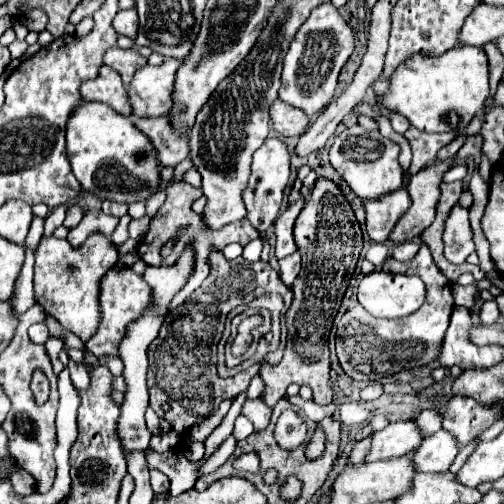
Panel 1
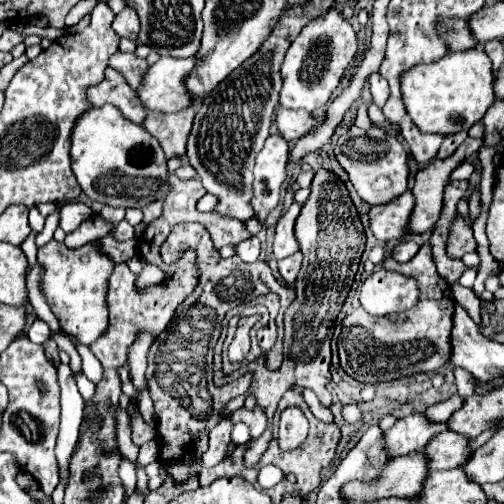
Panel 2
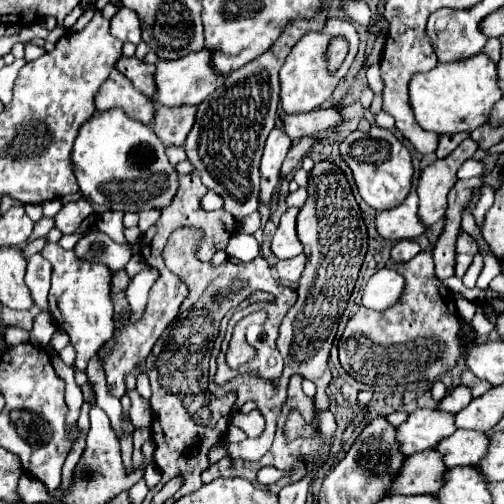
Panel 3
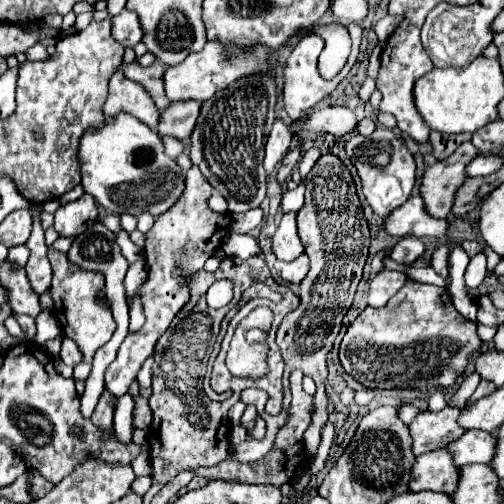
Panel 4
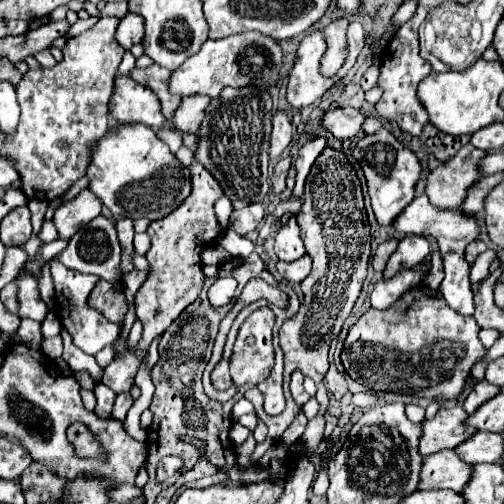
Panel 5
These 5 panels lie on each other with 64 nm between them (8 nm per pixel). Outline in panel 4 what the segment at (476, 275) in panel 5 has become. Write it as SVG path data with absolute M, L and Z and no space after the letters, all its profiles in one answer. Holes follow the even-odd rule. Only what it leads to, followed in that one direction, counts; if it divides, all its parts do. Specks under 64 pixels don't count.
M478 252L478 254L470 260L470 264L468 264L468 268L466 268L466 276L464 276L466 286L468 286L468 288L478 288L478 286L482 284L484 276L486 276L486 256L484 256L482 252Z

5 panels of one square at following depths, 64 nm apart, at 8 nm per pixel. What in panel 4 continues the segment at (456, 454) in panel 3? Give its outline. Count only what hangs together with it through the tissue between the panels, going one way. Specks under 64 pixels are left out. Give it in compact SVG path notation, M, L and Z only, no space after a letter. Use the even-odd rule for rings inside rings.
M466 430L460 440L454 440L446 446L448 452L452 452L452 460L456 466L472 464L472 462L484 462L492 460L494 456L496 438L484 430Z

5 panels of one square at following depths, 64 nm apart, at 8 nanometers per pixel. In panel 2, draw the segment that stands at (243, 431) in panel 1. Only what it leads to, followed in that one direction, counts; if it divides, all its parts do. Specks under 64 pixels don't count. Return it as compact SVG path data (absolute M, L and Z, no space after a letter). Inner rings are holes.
M238 422L238 424L234 426L234 432L232 432L232 442L234 442L234 444L246 444L248 440L250 440L250 428L248 428L246 424Z

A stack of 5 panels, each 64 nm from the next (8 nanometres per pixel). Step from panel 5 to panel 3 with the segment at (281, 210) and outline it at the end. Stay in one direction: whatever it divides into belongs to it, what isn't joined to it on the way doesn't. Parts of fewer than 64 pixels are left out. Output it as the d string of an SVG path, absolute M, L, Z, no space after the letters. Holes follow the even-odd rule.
M299 187L295 192L292 192L286 198L286 204L288 207L301 208L308 197L307 188Z

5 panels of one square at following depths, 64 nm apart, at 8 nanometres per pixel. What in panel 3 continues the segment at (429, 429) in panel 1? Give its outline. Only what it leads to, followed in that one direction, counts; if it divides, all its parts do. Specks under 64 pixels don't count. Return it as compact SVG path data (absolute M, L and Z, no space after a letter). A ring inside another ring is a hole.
M456 386L448 396L444 396L438 404L436 404L436 410L444 410L448 414L456 414L460 412L464 406L468 406L472 400L470 396L470 388L466 386Z

